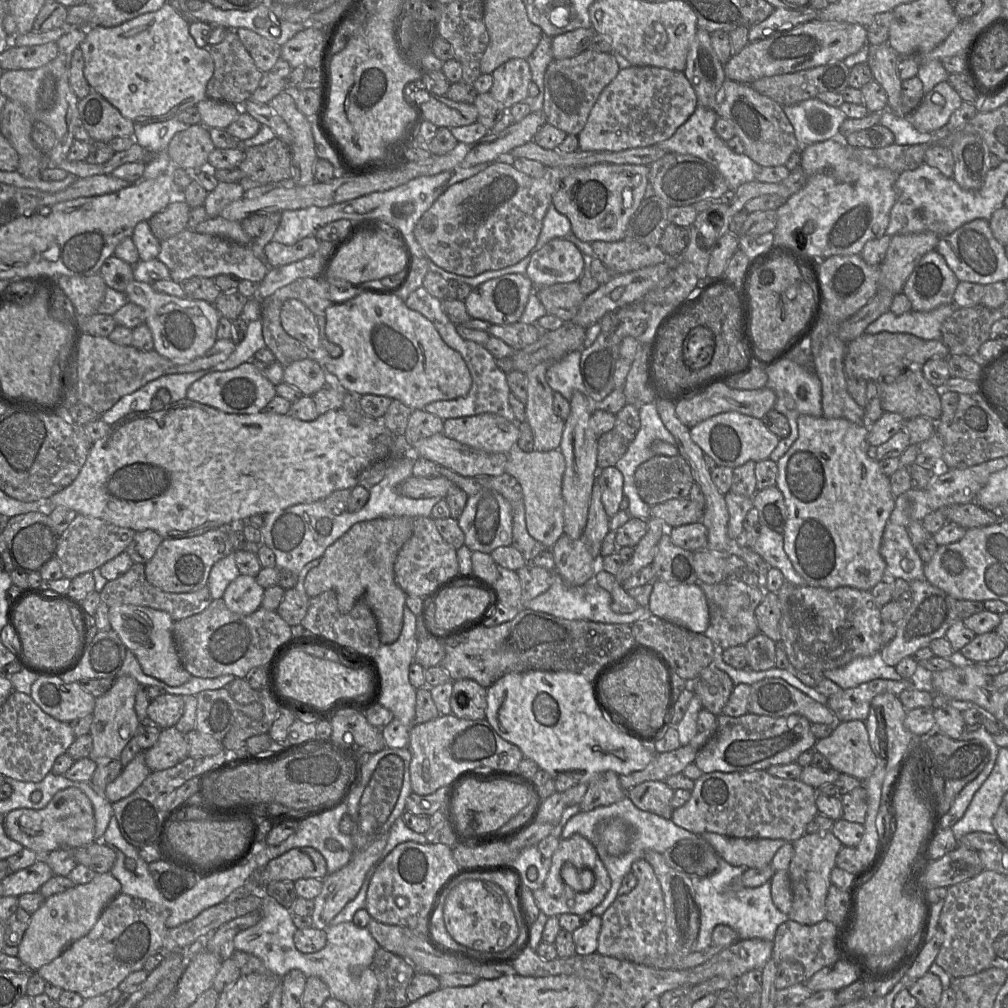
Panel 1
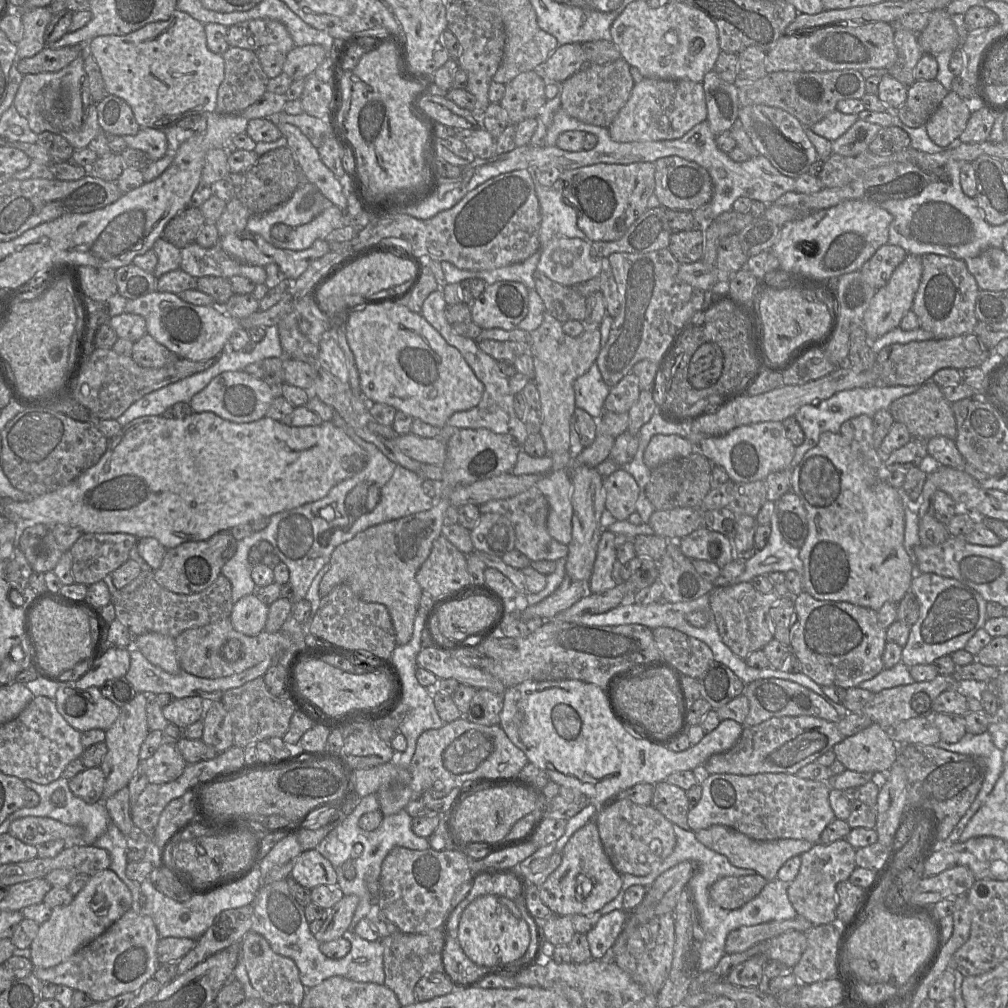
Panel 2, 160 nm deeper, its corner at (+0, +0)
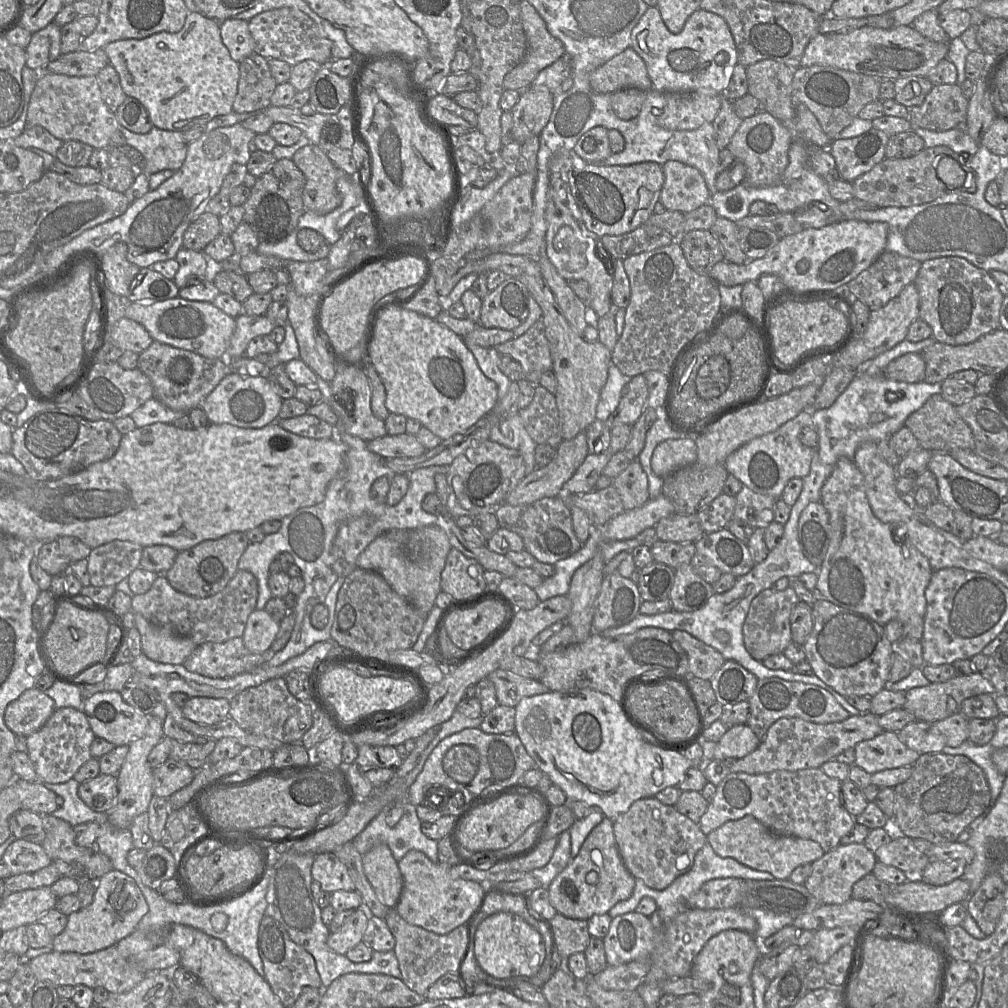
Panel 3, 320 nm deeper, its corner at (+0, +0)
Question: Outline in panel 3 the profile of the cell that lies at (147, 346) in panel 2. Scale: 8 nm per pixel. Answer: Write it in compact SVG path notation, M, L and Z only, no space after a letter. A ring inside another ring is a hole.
M156 340L139 354L138 368L151 380L153 397L164 406L185 413L200 407L221 380L231 373L227 358L209 359Z

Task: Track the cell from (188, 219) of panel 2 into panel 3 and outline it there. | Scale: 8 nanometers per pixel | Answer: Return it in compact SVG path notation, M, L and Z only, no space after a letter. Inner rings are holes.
M205 211L186 229L183 248L203 252L205 247L221 233L218 216Z

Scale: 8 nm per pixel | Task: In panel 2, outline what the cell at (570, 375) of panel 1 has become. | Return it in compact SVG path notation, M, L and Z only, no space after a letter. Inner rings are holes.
M598 366L591 368L574 382L576 407L584 410L594 419L599 419L604 410L604 402L611 388L604 382Z

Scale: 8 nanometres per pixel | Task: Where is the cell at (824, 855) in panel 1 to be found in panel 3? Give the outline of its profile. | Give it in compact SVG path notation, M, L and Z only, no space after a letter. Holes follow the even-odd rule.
M863 843L840 844L811 864L811 874L803 885L823 904L843 904L852 898L853 885L872 873L876 862L874 853Z

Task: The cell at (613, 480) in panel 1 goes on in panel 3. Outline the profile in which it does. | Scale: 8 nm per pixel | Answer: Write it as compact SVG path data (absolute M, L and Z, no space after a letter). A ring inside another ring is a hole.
M633 460L615 477L611 485L619 493L624 511L638 508L650 499L648 477L637 460Z

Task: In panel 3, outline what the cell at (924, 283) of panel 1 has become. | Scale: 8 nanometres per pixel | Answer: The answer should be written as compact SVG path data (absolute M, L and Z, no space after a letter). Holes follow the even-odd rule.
M947 256L922 262L914 282L919 291L919 317L933 331L937 342L963 345L1001 328L1000 309L1004 295L990 273L968 260Z

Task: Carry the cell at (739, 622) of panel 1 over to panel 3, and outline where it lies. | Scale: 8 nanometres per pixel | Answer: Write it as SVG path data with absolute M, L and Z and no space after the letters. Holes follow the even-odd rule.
M791 587L784 590L765 589L752 600L742 631L745 648L755 660L762 662L770 655L783 653L788 644L793 641L790 614L799 601L801 600Z

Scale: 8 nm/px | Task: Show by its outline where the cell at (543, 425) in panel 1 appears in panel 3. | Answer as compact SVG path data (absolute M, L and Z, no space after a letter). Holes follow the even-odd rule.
M522 275L518 279L528 289L542 309L545 336L553 362L552 372L557 380L554 392L563 440L574 438L595 421L600 393L608 378L611 351L600 341L588 342L579 336L564 317L554 294L541 275Z

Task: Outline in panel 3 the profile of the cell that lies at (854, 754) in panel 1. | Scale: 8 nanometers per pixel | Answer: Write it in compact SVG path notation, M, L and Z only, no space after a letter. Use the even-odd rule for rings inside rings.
M883 731L872 739L864 740L854 746L854 765L862 768L869 774L886 769L912 766L920 754L907 747L898 737L898 732Z

